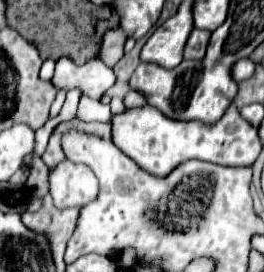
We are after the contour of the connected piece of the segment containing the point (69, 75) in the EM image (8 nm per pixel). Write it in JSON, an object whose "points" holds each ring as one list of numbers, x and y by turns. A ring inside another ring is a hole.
{"points":[[61,57,55,61,55,75,53,75,51,83,55,85,57,91,67,93,71,89,81,89,83,95,87,95,91,99,101,99,101,93,105,93,115,83,115,75,113,75,113,69,109,69,101,59,91,59,85,65,75,65,71,61,71,57]]}

